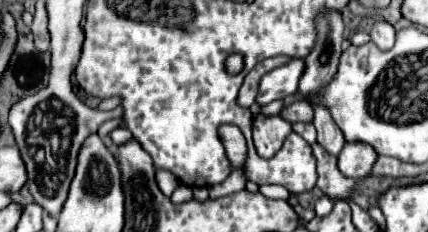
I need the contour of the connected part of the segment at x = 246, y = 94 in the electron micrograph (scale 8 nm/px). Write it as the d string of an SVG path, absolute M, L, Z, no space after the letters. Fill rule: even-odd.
M276 56L276 58L268 58L268 60L264 60L264 62L260 62L260 64L246 76L246 80L244 80L242 88L240 88L240 94L238 94L238 104L250 108L250 106L254 104L254 100L256 100L256 86L258 86L258 82L262 80L262 76L264 76L266 72L270 72L270 70L286 64L288 60L290 60L288 56Z

